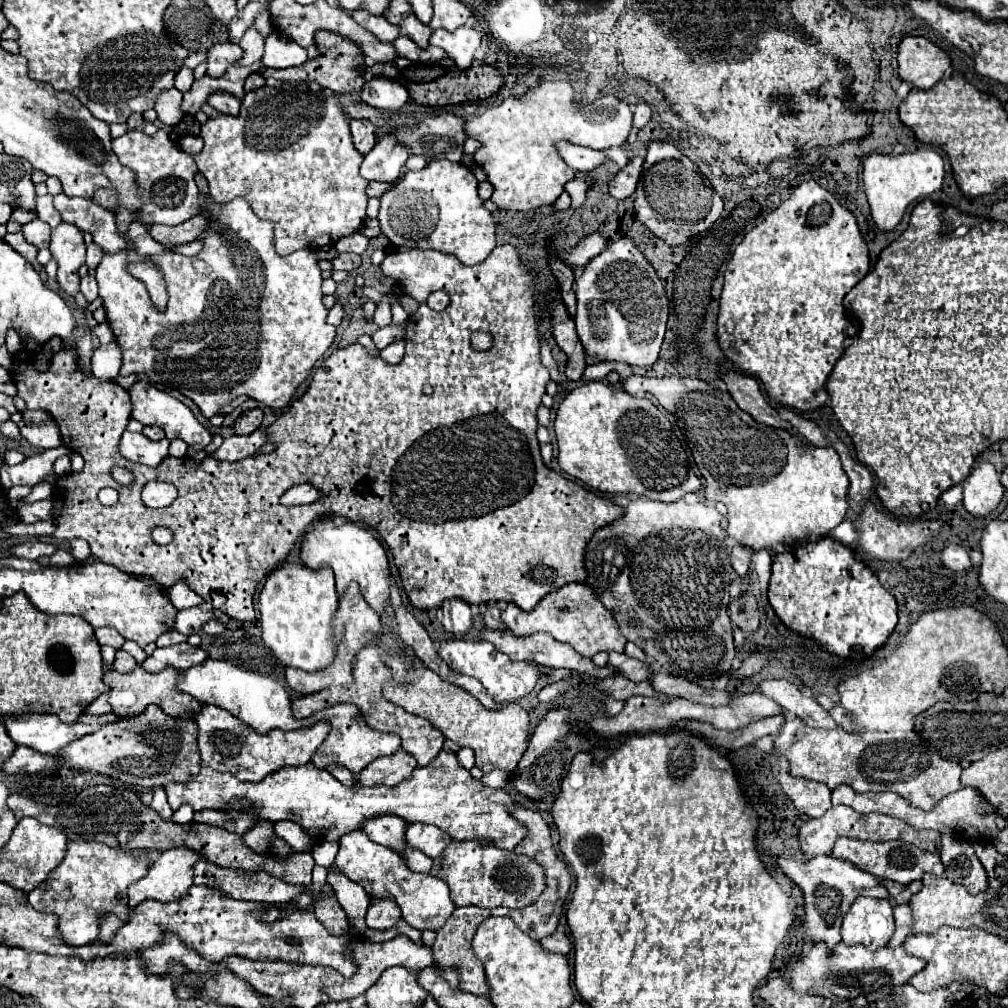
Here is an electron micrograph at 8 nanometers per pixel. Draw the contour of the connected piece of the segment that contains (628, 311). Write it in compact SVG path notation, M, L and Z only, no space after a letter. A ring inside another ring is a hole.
M630 238L612 242L592 258L576 278L574 292L578 300L576 330L588 366L610 360L620 360L630 366L652 366L658 360L668 320L668 298L656 270ZM602 298L606 298L606 302ZM612 302L616 308L612 308Z

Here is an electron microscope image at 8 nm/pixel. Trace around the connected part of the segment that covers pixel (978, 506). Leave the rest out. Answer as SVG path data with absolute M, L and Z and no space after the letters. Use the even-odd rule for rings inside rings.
M986 460L978 462L960 486L964 494L962 504L974 516L992 514L1004 496L1004 486L1000 484L1000 476L994 470L994 466Z

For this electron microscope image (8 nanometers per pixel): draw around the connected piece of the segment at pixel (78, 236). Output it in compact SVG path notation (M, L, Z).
M60 222L60 226L52 230L50 252L58 260L60 288L66 294L72 294L72 296L78 294L80 292L78 268L84 264L84 254L86 254L82 232L68 222Z

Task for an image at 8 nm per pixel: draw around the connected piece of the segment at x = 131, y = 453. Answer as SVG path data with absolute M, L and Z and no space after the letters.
M124 432L120 440L120 454L138 464L146 466L158 466L164 456L168 456L168 444L170 440L164 438L160 442L152 442L144 434L134 434L134 432Z

